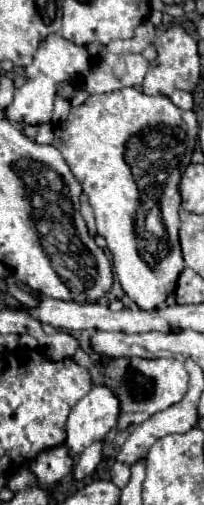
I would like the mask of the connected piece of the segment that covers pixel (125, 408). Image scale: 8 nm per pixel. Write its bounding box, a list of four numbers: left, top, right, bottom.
[92,357,188,427]

